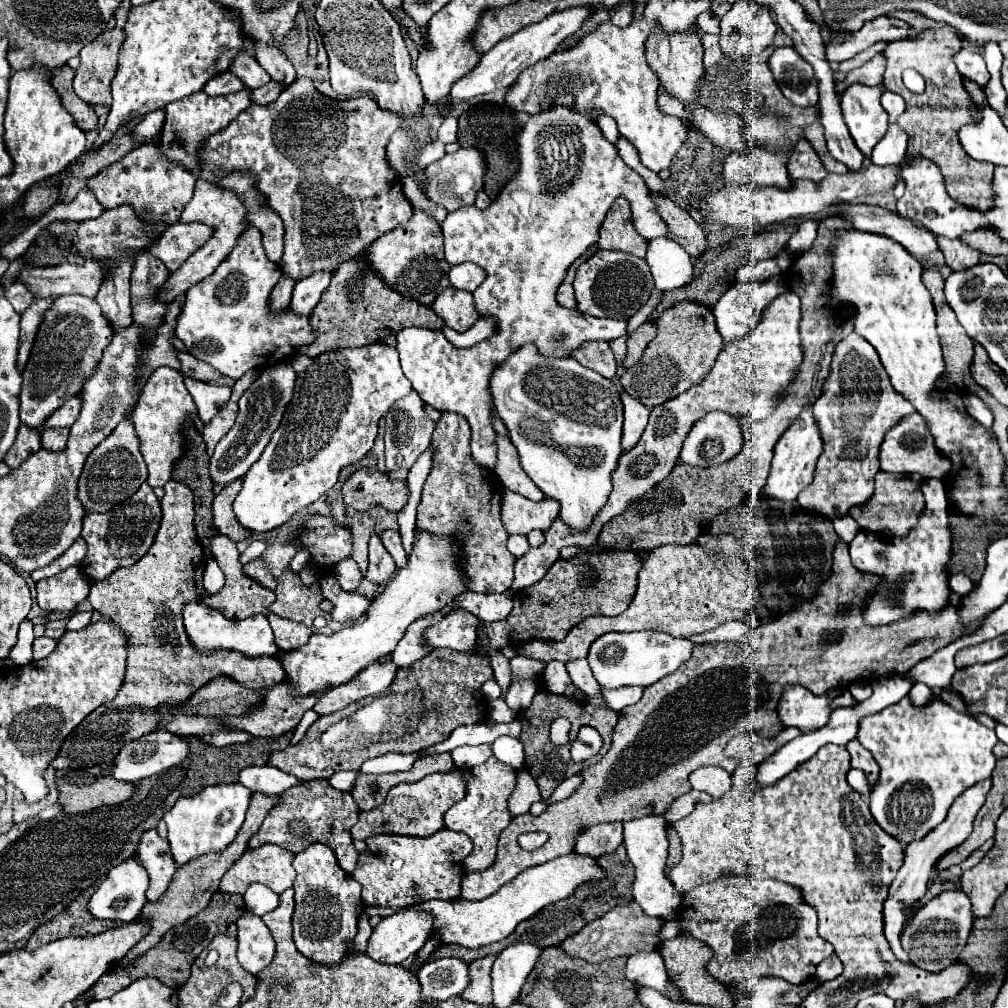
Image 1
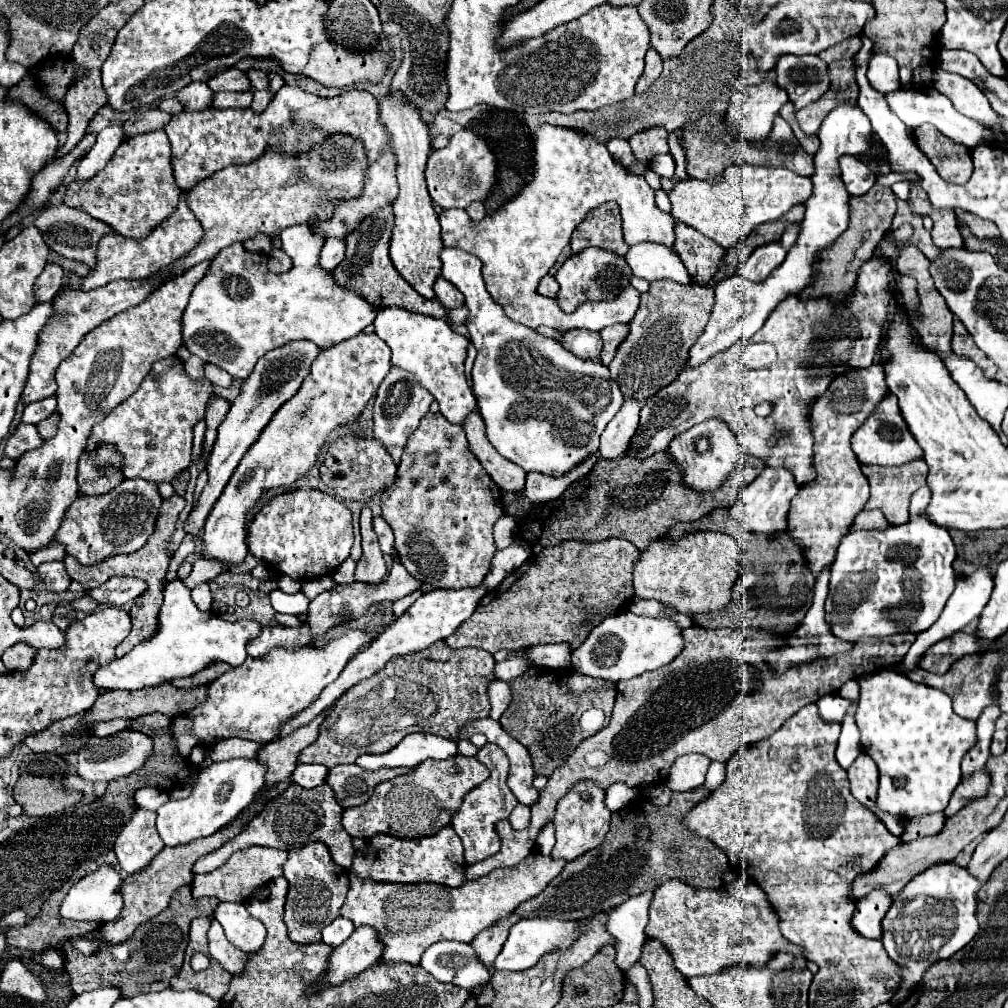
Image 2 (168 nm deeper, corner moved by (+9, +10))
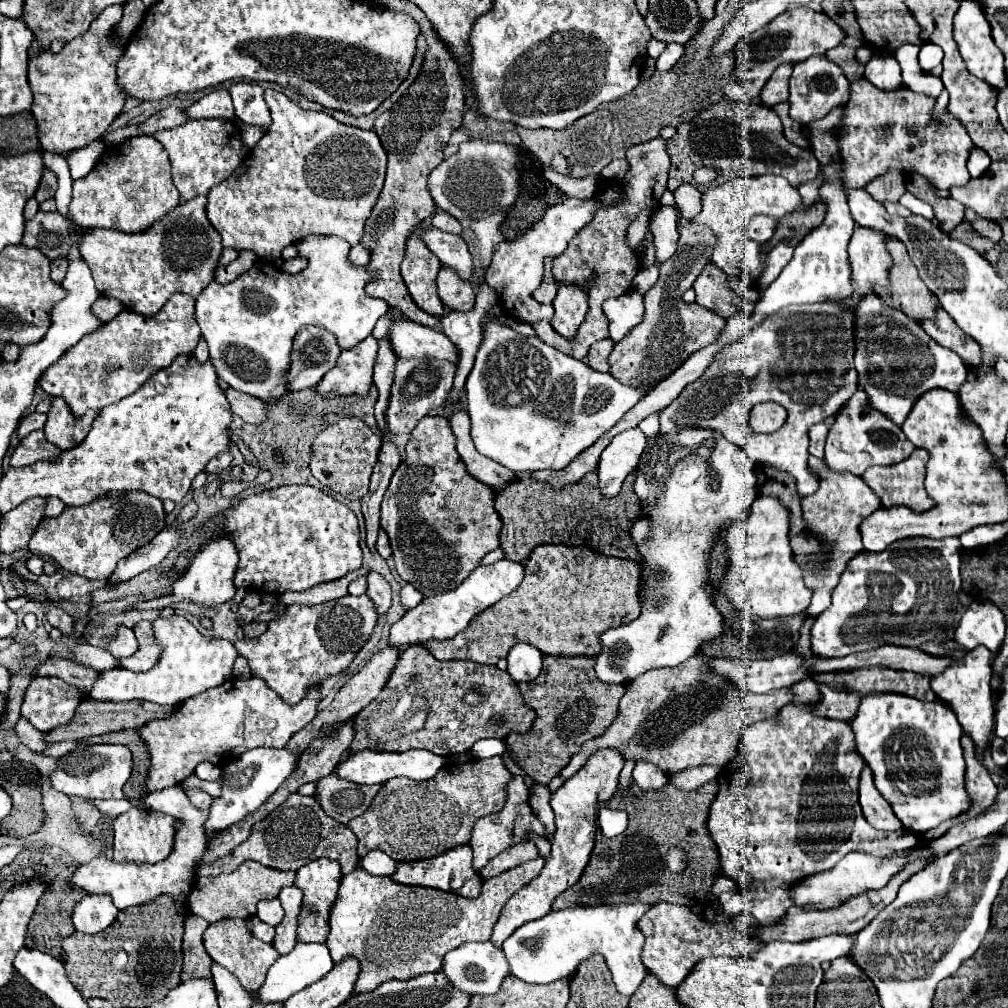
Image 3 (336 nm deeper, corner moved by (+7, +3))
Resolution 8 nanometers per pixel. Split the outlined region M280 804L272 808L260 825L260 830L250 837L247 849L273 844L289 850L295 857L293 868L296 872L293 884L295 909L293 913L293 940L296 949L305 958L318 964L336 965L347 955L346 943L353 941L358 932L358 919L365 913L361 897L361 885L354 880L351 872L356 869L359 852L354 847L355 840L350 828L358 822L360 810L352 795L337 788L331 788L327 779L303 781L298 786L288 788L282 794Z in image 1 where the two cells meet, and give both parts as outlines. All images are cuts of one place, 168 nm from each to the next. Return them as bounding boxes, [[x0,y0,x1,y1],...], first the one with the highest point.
[[247,779,360,874],[293,843,365,965]]

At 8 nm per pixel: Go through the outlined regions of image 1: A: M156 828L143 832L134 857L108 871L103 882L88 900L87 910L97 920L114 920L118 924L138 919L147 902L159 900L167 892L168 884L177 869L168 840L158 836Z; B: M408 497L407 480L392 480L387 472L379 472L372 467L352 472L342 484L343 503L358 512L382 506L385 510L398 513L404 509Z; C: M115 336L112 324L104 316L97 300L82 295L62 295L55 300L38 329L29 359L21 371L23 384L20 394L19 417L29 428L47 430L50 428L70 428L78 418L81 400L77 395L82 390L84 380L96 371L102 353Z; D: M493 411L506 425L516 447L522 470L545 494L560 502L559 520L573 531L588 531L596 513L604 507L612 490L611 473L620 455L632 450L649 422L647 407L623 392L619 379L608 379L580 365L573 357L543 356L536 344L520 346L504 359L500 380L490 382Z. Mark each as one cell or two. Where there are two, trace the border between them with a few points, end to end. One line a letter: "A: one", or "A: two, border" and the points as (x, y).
A: two, border (132, 857), (144, 868), (147, 874), (148, 884), (145, 891), (147, 901)
B: one
C: two, border (77, 395), (72, 395), (58, 407), (43, 422), (41, 428)
D: two, border (622, 391), (620, 393), (622, 403), (620, 451), (622, 453)

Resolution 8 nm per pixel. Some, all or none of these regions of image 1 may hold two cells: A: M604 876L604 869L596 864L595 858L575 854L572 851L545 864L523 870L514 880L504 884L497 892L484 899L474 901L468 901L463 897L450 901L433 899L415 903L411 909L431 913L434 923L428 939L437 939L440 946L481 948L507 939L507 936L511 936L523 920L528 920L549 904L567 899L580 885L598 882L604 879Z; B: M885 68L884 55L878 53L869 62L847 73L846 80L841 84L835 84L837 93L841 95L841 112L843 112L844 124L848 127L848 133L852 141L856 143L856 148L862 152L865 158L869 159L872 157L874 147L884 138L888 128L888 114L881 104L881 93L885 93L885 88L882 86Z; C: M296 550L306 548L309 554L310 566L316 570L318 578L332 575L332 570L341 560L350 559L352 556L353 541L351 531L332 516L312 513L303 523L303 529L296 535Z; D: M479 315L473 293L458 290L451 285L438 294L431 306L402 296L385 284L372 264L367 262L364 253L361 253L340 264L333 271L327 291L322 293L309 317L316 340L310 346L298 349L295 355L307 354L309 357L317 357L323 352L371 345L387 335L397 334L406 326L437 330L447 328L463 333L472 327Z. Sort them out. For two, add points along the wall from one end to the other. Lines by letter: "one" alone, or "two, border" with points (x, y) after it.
A: one
B: two, border (881, 86), (853, 83), (841, 95)
C: one
D: two, border (431, 306), (431, 309), (442, 320), (445, 327)

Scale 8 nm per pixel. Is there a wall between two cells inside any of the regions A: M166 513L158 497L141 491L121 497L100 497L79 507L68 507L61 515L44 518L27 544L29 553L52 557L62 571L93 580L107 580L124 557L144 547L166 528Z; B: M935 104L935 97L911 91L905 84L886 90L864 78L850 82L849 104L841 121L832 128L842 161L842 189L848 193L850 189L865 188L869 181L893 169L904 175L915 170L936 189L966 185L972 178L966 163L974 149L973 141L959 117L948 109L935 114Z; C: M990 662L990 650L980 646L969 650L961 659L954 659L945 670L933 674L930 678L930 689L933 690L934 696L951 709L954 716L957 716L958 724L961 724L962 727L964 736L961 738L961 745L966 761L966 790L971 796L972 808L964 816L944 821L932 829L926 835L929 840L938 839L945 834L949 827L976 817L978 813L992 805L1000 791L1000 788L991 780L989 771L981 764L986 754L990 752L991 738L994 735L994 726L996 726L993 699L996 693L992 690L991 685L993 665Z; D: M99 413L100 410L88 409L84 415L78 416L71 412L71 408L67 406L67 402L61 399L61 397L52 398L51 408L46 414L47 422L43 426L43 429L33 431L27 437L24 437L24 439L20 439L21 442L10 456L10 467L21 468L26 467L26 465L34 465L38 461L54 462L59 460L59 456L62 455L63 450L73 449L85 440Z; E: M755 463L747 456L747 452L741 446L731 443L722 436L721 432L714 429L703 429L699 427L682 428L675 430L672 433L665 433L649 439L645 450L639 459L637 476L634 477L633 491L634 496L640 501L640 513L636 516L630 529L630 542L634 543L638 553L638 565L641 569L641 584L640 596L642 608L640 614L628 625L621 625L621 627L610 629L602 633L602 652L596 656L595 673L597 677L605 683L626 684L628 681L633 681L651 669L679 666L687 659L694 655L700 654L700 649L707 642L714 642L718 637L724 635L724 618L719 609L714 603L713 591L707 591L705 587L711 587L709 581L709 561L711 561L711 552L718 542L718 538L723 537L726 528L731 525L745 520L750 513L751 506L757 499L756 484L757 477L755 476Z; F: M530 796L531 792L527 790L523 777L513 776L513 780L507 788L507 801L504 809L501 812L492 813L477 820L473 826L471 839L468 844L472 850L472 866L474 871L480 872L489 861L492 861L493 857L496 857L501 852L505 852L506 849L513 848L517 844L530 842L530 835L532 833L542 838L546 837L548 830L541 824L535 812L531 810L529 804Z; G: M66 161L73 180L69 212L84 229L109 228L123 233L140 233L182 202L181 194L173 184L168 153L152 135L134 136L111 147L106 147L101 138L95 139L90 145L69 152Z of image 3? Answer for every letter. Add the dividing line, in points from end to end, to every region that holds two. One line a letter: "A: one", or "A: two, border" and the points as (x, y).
A: one
B: one
C: two, border (964, 736), (966, 735), (972, 743), (973, 756), (980, 763)
D: two, border (42, 429), (44, 436), (62, 450)
E: one
F: one
G: two, border (106, 147), (88, 172), (73, 181)

